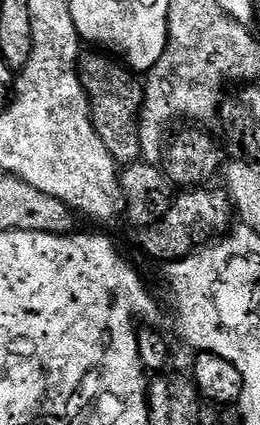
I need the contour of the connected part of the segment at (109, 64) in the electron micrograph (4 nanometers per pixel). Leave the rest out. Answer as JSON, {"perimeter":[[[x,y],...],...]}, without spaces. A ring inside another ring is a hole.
{"perimeter":[[[85,50],[78,55],[77,77],[89,99],[93,125],[99,138],[103,138],[103,146],[107,146],[118,165],[138,163],[142,159],[139,117],[145,101],[142,81],[124,63],[97,50]]]}

